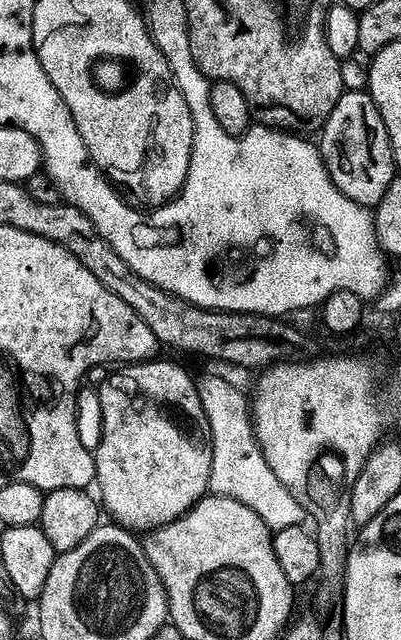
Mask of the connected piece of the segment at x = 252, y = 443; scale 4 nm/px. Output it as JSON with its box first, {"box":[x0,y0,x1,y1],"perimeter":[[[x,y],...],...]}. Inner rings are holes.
{"box":[196,372,307,533],"perimeter":[[[205,372],[196,377],[199,402],[203,402],[203,414],[209,423],[211,434],[211,478],[209,492],[223,498],[235,498],[243,502],[247,510],[255,510],[272,533],[287,530],[287,526],[305,524],[307,517],[303,506],[291,495],[291,490],[275,478],[275,470],[267,466],[267,458],[259,450],[259,442],[253,433],[251,404],[225,376],[217,372]]]}

